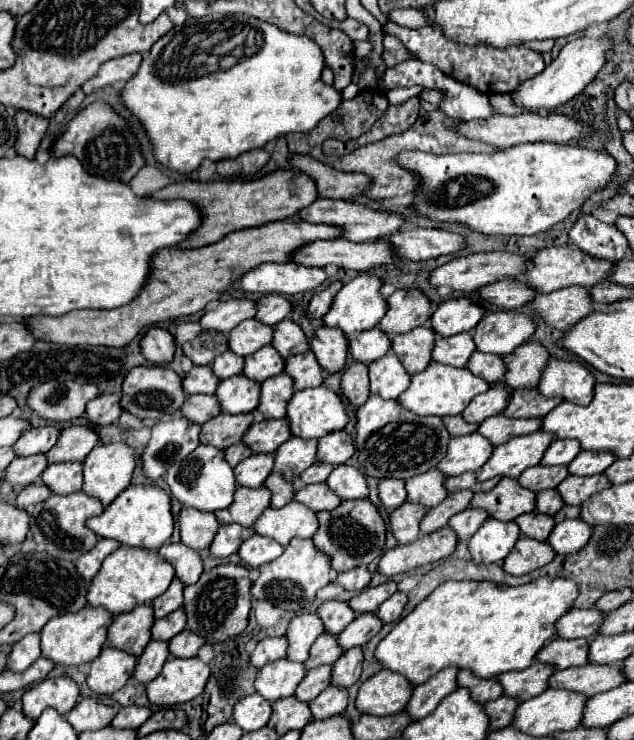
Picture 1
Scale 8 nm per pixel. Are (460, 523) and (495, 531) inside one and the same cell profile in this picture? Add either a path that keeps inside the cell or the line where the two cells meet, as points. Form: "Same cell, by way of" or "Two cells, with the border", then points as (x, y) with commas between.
Two cells, with the border (468, 543), (468, 541), (475, 535), (475, 532), (477, 532), (477, 530), (482, 526), (482, 523), (485, 522), (485, 520), (488, 520), (488, 518)

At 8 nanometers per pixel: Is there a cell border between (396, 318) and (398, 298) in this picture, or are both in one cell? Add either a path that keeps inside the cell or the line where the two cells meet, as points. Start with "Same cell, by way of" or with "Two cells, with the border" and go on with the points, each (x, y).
Same cell, by way of (403, 308)

